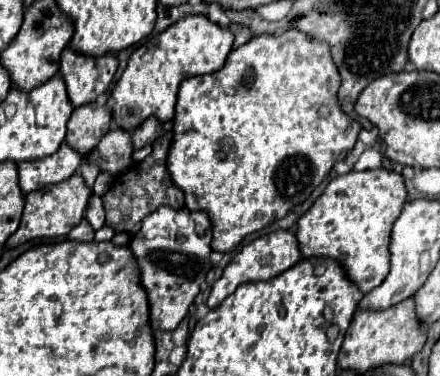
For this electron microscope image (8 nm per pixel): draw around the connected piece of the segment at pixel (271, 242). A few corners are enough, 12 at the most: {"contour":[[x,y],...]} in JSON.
{"contour":[[295,232],[245,244],[213,284],[209,308],[243,282],[275,278],[301,260]]}

